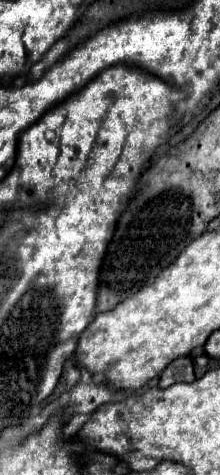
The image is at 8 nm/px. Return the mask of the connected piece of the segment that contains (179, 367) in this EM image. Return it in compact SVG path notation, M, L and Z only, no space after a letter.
M180 357L174 363L170 363L164 373L160 375L160 387L166 389L178 381L194 381L194 369L192 369L192 359L190 357Z

